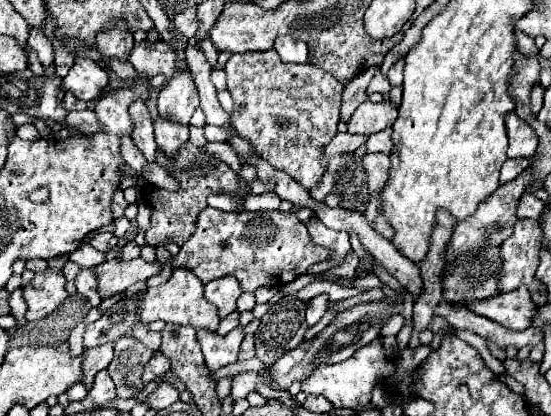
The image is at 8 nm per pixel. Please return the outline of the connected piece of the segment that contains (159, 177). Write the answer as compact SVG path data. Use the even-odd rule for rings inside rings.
M147 163L147 169L141 173L141 177L145 177L151 185L167 189L167 191L177 191L177 181L171 177L165 177L165 167L159 163Z

